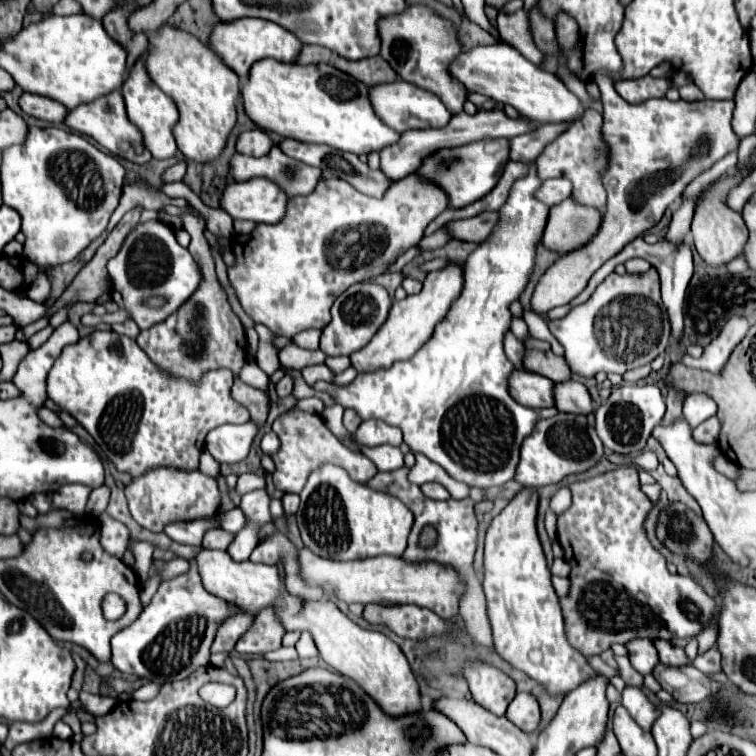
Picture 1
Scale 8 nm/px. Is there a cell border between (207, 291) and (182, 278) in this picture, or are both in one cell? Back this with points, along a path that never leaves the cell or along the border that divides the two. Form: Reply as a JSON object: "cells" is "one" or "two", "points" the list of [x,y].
{"cells":"two","points":[[179,308],[183,306],[183,303],[187,302],[187,299],[191,298],[191,295],[199,287],[199,283],[202,283],[201,270],[189,252]]}

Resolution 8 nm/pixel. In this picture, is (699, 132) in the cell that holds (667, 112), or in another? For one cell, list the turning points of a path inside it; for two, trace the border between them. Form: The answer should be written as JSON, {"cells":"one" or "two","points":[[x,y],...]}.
{"cells":"one","points":[[698,127]]}

